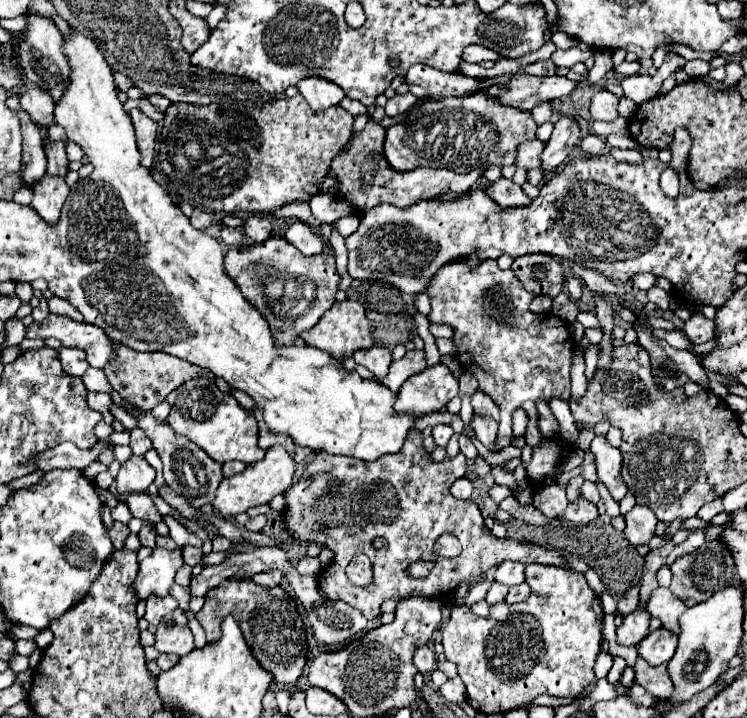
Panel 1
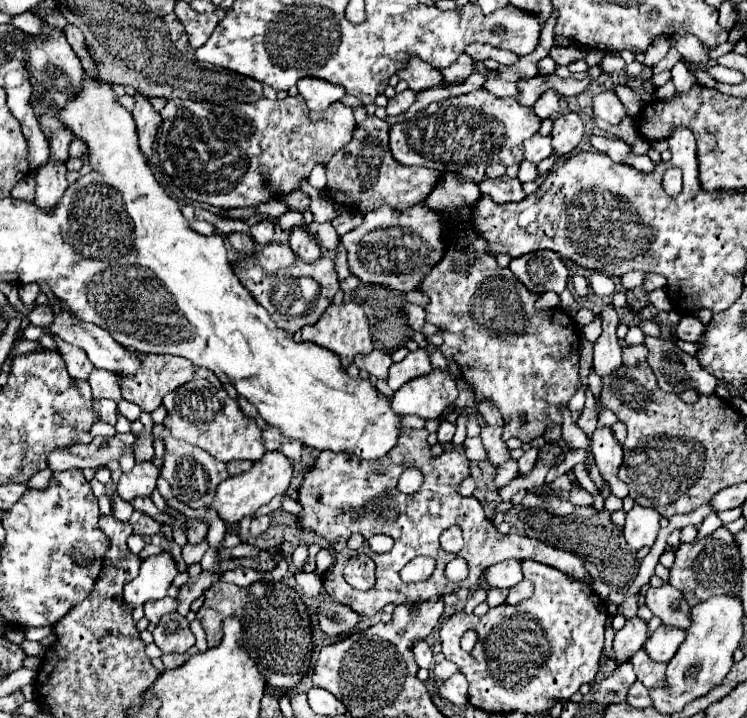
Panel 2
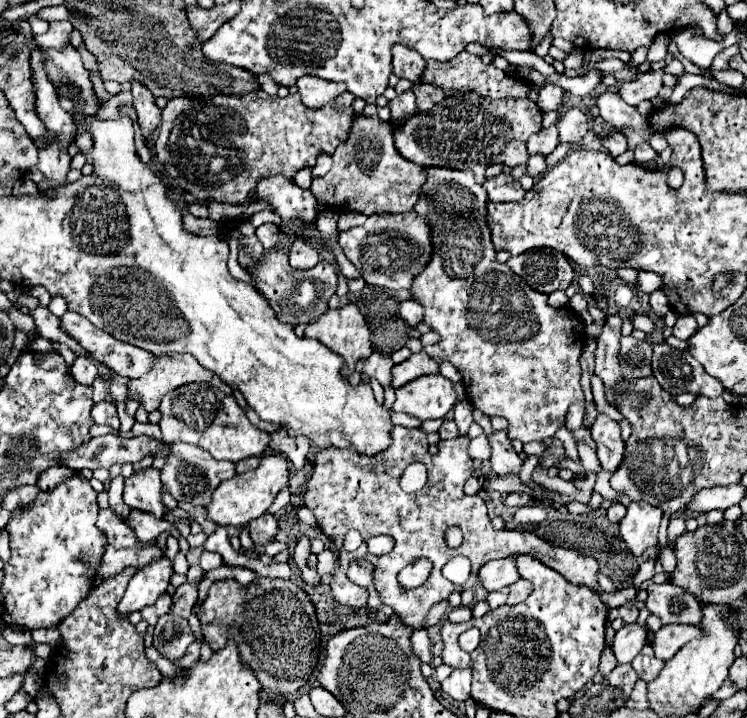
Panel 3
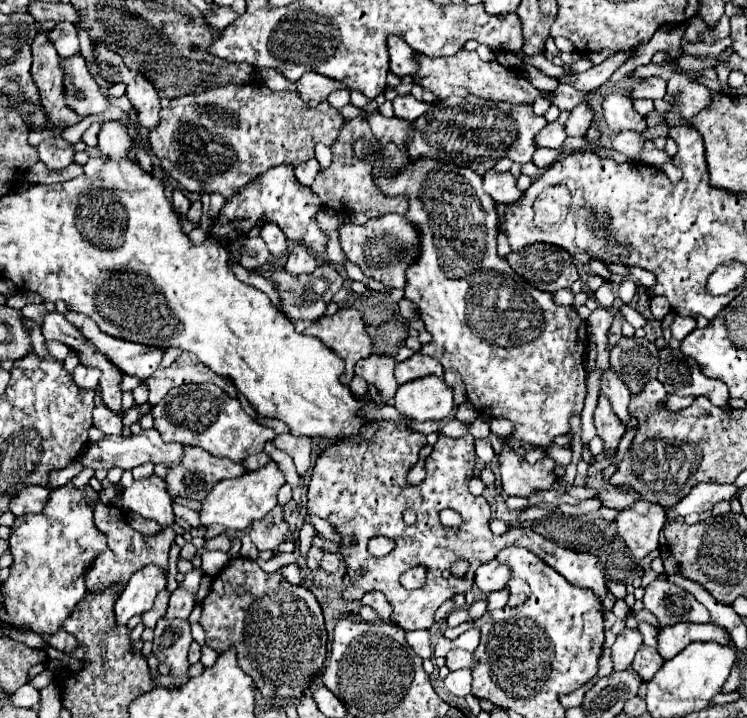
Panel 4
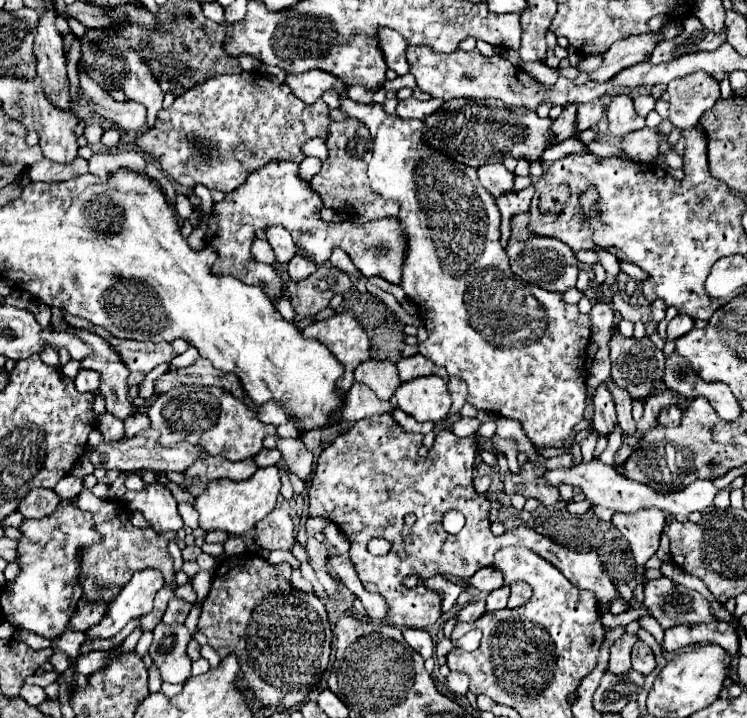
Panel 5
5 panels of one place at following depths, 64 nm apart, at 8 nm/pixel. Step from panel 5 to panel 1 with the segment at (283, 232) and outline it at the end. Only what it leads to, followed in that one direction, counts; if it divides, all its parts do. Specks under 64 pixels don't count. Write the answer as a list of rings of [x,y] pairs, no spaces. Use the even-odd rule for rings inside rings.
[[[250,216],[242,228],[246,232],[248,238],[252,238],[254,242],[264,242],[268,240],[268,236],[272,236],[272,222],[268,218],[260,218],[260,216]]]

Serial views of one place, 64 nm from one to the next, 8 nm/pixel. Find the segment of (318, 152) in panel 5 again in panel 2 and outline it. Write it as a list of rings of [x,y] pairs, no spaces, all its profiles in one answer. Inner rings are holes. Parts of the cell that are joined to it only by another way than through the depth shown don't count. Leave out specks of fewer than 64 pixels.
[[[318,164],[318,168],[310,172],[308,182],[310,182],[316,190],[324,190],[324,186],[326,186],[326,164]]]

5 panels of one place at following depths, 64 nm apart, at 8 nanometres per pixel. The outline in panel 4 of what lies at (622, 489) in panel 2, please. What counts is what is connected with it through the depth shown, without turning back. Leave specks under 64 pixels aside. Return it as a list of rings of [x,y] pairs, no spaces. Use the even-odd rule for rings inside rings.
[[[600,394],[600,398],[598,398],[598,408],[594,412],[594,426],[596,426],[598,436],[604,440],[604,452],[608,456],[612,456],[616,452],[618,442],[624,436],[626,428],[618,420],[618,416],[612,412],[610,400],[604,394]]]

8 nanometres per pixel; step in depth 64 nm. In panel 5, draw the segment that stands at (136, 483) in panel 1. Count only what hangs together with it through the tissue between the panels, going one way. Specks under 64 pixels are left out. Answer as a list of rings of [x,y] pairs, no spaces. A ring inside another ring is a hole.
[[[160,482],[146,486],[142,492],[126,492],[122,500],[132,510],[140,510],[156,534],[168,530],[178,532],[184,528],[172,492]]]

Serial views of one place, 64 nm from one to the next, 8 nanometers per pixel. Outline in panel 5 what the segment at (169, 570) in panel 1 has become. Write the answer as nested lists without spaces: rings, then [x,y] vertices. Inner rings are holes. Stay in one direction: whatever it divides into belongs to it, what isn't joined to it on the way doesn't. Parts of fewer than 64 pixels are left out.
[[[146,568],[132,576],[132,580],[122,588],[120,596],[110,604],[106,616],[88,630],[86,640],[107,639],[120,632],[130,620],[140,618],[152,610],[152,600],[156,592],[164,586],[160,572]]]

